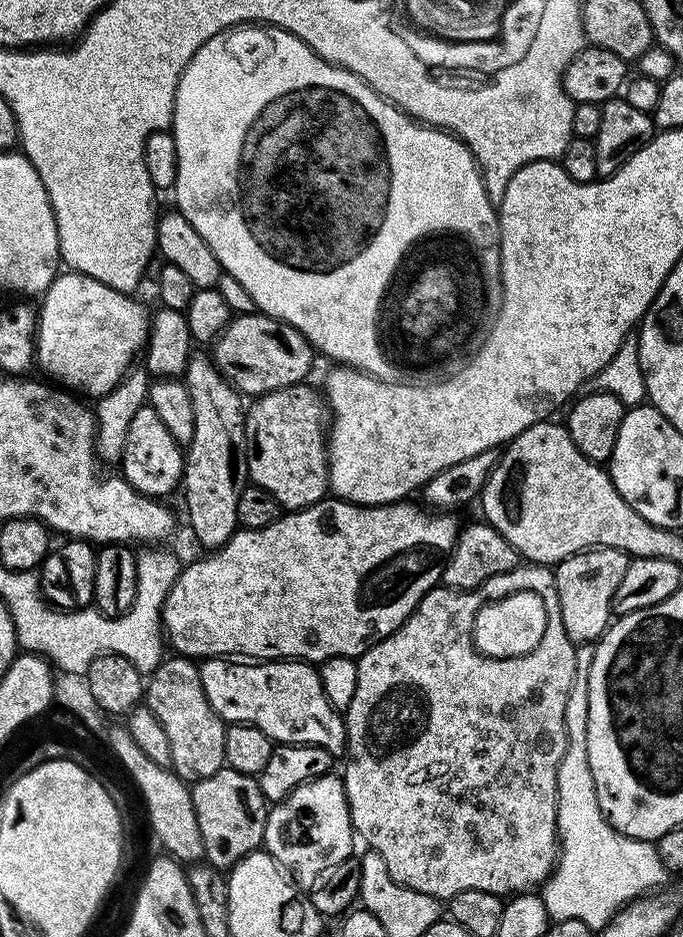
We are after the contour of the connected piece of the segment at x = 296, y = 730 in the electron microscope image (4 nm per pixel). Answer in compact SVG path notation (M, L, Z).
M208 658L199 665L199 669L202 690L221 720L228 724L253 724L277 745L309 743L308 724L314 723L316 716L328 720L334 715L334 709L328 703L324 689L320 687L319 671L311 663L291 658L263 662L233 662L228 658Z

